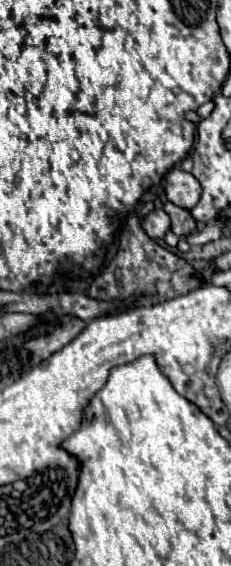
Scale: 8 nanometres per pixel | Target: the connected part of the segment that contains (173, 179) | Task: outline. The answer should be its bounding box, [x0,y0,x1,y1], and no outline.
[166,167,202,209]

